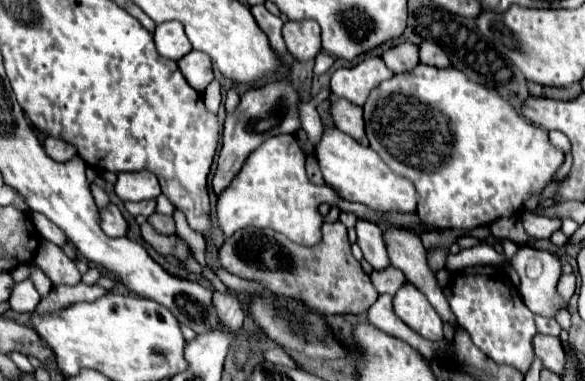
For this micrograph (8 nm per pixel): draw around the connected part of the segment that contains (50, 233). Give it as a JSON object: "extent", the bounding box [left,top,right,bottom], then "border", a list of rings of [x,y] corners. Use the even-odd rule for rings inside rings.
{"extent":[31,212,67,246],"border":[[[31,212],[31,220],[33,220],[37,232],[39,232],[45,240],[49,240],[49,242],[53,242],[53,244],[57,244],[57,246],[63,246],[63,244],[67,242],[65,232],[63,232],[61,228],[57,228],[51,220],[47,220],[45,216],[41,216],[39,212]]]}

